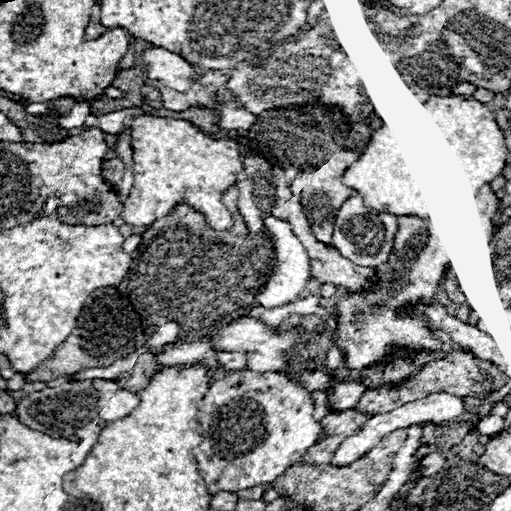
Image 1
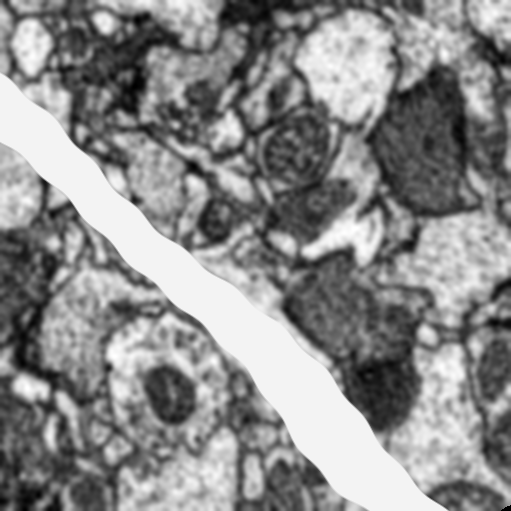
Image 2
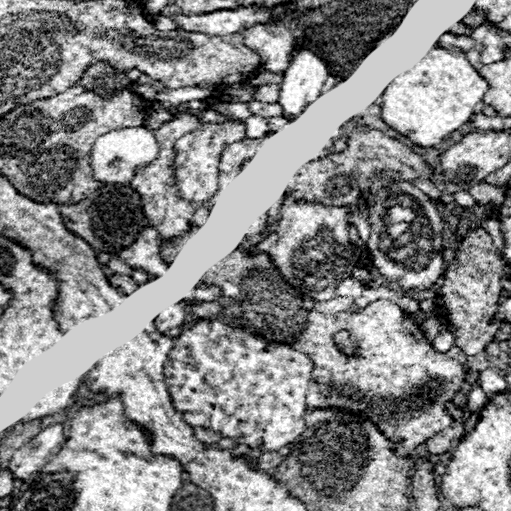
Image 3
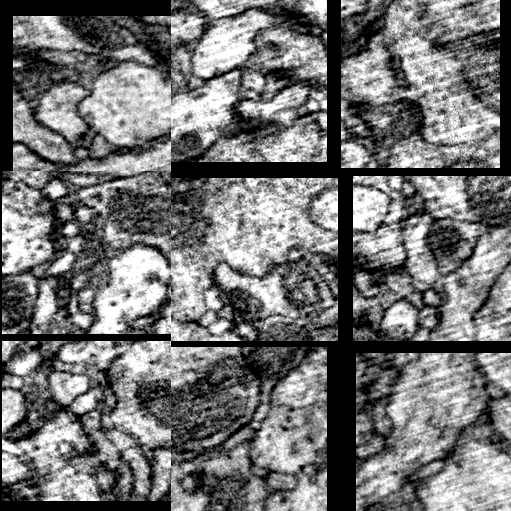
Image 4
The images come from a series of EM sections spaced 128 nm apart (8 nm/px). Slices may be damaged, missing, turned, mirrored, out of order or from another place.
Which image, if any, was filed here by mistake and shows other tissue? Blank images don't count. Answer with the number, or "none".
none

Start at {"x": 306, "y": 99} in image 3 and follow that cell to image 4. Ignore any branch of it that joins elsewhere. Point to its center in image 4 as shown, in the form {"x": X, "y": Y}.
{"x": 227, "y": 43}

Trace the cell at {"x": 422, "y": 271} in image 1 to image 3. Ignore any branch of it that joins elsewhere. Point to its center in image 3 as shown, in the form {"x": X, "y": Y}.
{"x": 467, "y": 163}

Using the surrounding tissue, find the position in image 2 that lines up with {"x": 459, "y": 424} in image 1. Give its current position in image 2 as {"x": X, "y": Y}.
{"x": 64, "y": 221}

